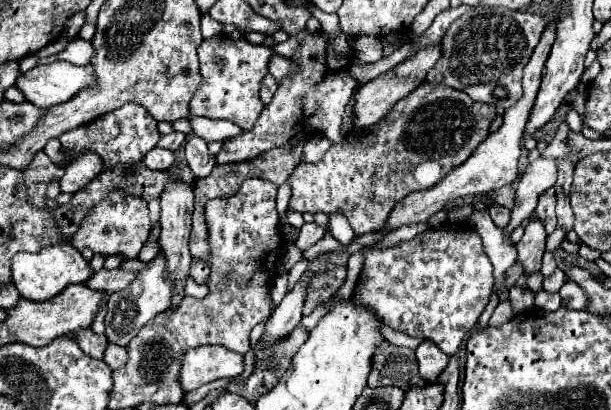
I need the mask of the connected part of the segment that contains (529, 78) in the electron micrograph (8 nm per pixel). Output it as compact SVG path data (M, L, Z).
M556 17L546 27L546 31L542 33L540 43L536 45L536 49L534 49L528 65L524 67L524 79L522 79L524 95L522 95L520 101L516 101L516 105L512 105L512 107L508 107L504 111L504 115L502 115L504 121L502 121L500 129L496 133L490 133L486 137L486 141L476 147L476 151L472 153L472 157L468 157L468 161L464 161L464 165L458 165L456 169L452 169L452 173L448 173L448 177L444 177L444 181L440 181L432 189L410 193L408 197L404 197L404 201L398 201L396 207L392 209L392 213L388 217L388 225L384 225L382 233L390 233L390 231L394 231L394 229L398 229L402 225L424 223L424 221L428 221L430 215L434 215L436 211L444 209L456 197L466 197L466 195L496 191L496 189L502 189L506 185L512 185L516 181L516 177L518 177L520 141L522 141L522 135L524 135L524 125L528 123L528 113L532 111L532 101L536 101L536 93L538 93L540 79L542 79L542 67L544 67L544 63L548 59L552 43L554 43L554 25L556 25Z

